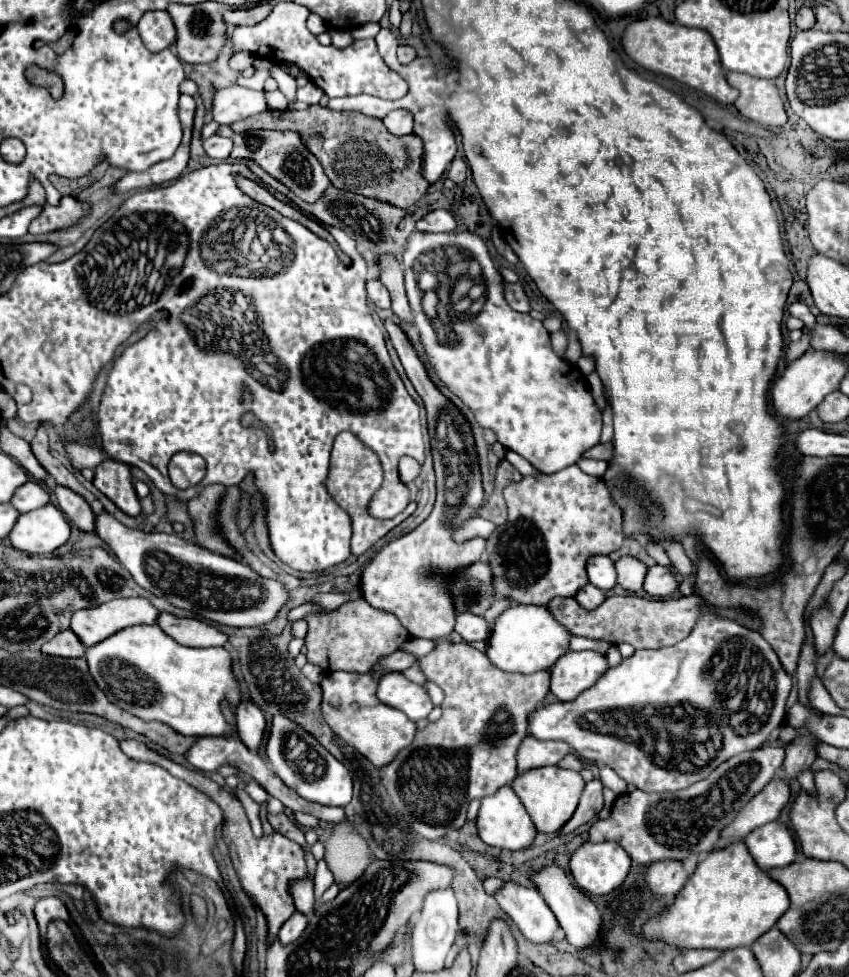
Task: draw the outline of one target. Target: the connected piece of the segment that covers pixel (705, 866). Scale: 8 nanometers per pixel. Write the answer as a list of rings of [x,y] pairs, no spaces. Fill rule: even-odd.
[[[737,842],[703,858],[667,912],[651,918],[643,932],[649,938],[663,938],[677,948],[713,948],[723,952],[751,946],[777,924],[787,908],[787,890],[755,864],[745,842]]]

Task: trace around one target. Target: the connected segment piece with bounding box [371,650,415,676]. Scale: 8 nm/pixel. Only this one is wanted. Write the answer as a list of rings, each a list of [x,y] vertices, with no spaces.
[[[397,650],[397,652],[393,652],[393,654],[381,658],[381,660],[373,666],[371,674],[373,674],[373,676],[379,676],[383,670],[397,670],[397,672],[403,672],[403,670],[407,670],[413,662],[415,662],[415,658],[413,658],[411,654]]]

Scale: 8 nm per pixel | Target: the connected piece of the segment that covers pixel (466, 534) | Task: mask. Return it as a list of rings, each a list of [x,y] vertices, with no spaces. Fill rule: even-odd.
[[[477,516],[477,518],[471,518],[465,524],[461,524],[457,530],[453,530],[453,540],[465,542],[465,540],[471,540],[471,538],[489,538],[495,528],[497,526],[493,526],[493,522]]]

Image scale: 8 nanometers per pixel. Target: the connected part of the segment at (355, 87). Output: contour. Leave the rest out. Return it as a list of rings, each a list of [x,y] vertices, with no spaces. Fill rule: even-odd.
[[[292,1],[279,2],[263,22],[255,24],[255,26],[237,26],[233,30],[233,34],[231,34],[233,54],[245,50],[245,52],[255,54],[259,58],[263,58],[264,56],[273,58],[275,62],[285,62],[285,64],[291,62],[291,64],[297,64],[299,68],[303,68],[309,74],[309,80],[315,82],[329,98],[335,98],[335,96],[353,96],[353,94],[371,94],[371,96],[385,98],[385,100],[397,100],[397,98],[401,98],[401,96],[407,94],[405,80],[401,76],[397,76],[393,70],[389,70],[387,64],[381,60],[381,56],[377,52],[375,40],[371,40],[371,38],[369,40],[355,40],[349,48],[343,48],[343,50],[339,50],[339,48],[335,48],[333,45],[323,46],[306,26],[309,14],[310,12],[307,8],[297,6]]]

